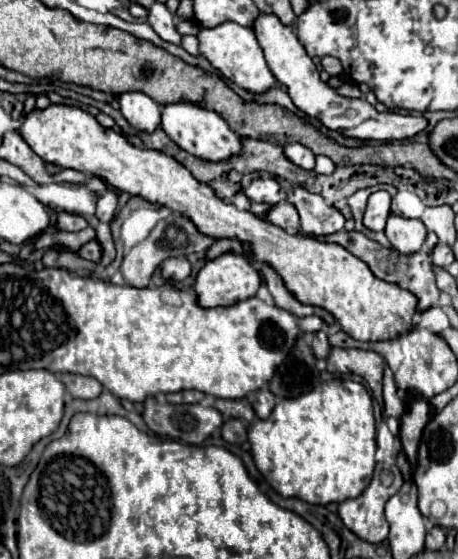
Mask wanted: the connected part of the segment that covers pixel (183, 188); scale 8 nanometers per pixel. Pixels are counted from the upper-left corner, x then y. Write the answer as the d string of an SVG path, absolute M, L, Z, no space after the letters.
M49 105L45 109L33 109L21 117L19 133L29 147L51 165L91 173L119 191L141 195L151 203L179 211L187 215L201 233L213 239L231 237L249 241L255 261L263 259L269 263L301 303L317 305L333 313L341 329L357 341L389 341L415 327L413 315L417 313L417 297L395 283L377 279L369 265L345 247L323 243L315 237L291 235L249 211L239 211L221 201L209 185L197 181L179 161L161 151L133 147L125 135L99 125L91 113L79 107Z

